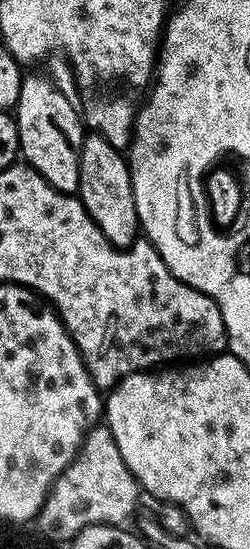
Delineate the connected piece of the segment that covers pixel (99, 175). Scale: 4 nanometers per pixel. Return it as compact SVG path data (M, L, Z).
M92 131L80 145L80 202L86 207L90 219L110 239L116 249L129 249L141 236L138 207L134 203L132 171L128 167L125 154L110 144L105 137Z

